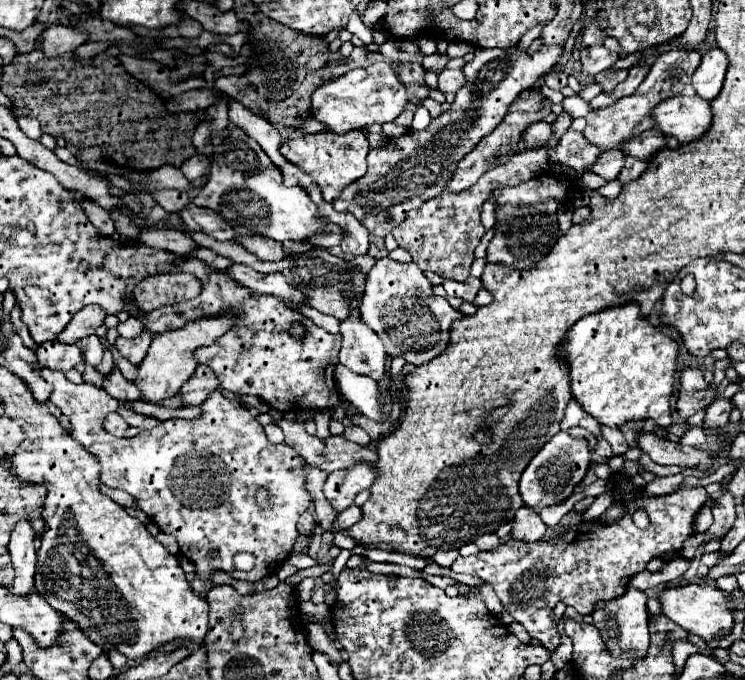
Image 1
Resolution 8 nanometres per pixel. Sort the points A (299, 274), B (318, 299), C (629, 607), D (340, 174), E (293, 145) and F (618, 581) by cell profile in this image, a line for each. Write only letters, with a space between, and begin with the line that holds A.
A B
C
D E
F

